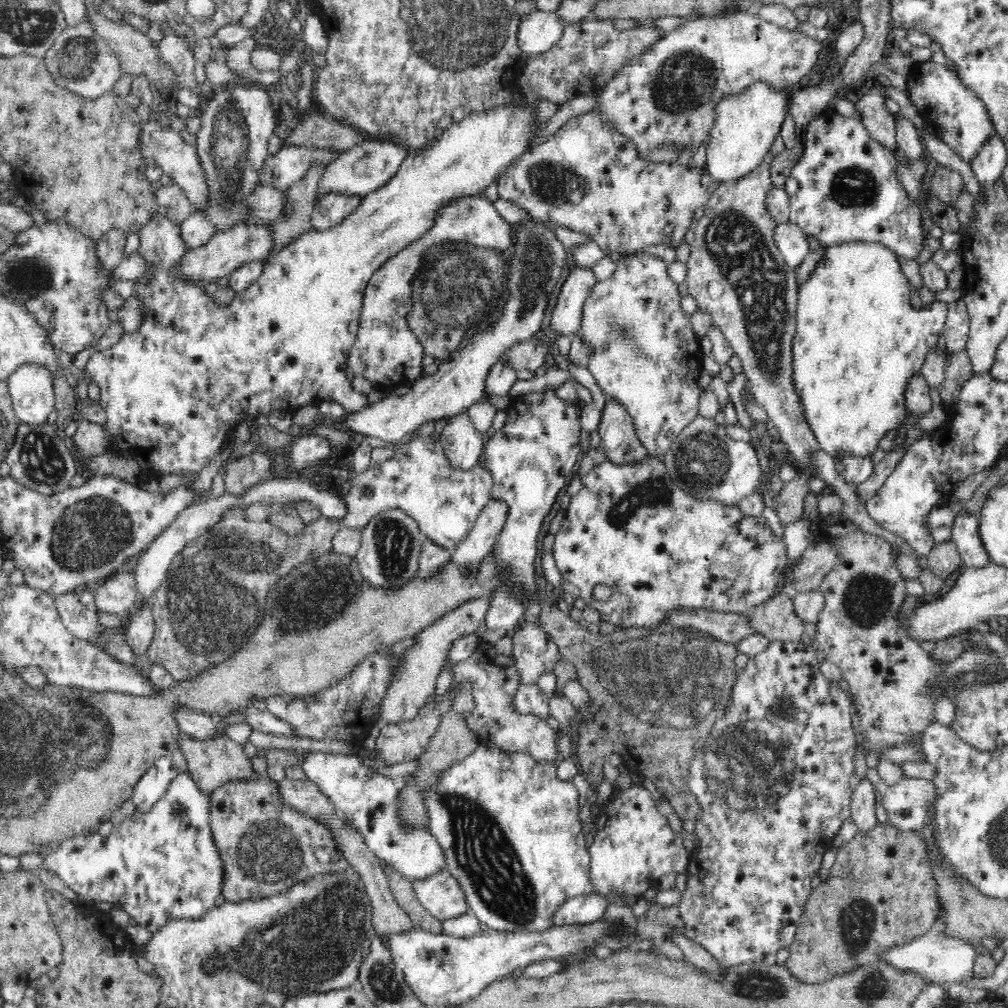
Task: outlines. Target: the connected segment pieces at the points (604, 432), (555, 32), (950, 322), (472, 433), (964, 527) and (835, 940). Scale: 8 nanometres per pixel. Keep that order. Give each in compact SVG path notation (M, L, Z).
M606 398L597 430L609 462L636 463L649 455L636 436L632 417L618 399Z
M540 11L522 17L518 30L519 48L527 56L551 50L560 40L565 25L556 11Z
M958 301L947 304L947 317L941 330L948 353L964 351L969 334L969 314L965 302Z
M465 412L447 419L441 441L452 469L469 472L478 465L484 448L482 435Z
M968 513L958 516L951 528L951 540L956 543L961 562L964 562L964 566L976 569L992 563L979 529L980 522Z
M887 821L878 823L876 828L872 829L870 834L857 834L848 842L838 847L835 863L831 868L829 875L825 881L822 881L815 889L812 890L810 896L805 900L803 914L800 916L799 925L795 930L794 940L790 946L790 957L786 960L785 966L796 980L802 983L813 985L814 983L826 983L831 977L848 973L854 968L862 967L872 962L880 960L880 953L886 947L900 946L912 941L914 938L924 936L931 929L935 918L939 915L940 895L938 881L934 877L934 869L932 869L932 860L928 853L928 846L921 833L919 832L899 832Z

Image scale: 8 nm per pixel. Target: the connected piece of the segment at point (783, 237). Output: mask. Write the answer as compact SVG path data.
M789 221L777 223L773 230L773 241L781 252L782 259L787 267L799 267L808 252L808 239L806 235Z

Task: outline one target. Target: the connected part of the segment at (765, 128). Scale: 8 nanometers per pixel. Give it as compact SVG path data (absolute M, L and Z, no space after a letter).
M767 85L752 86L734 98L724 98L718 105L715 128L705 151L705 172L718 185L738 180L766 165L770 148L781 130L786 114L788 92L776 92Z

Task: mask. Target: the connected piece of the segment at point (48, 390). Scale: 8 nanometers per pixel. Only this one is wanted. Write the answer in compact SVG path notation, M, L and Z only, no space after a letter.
M27 362L16 367L6 383L13 413L18 421L48 422L54 408L53 372L44 363Z

